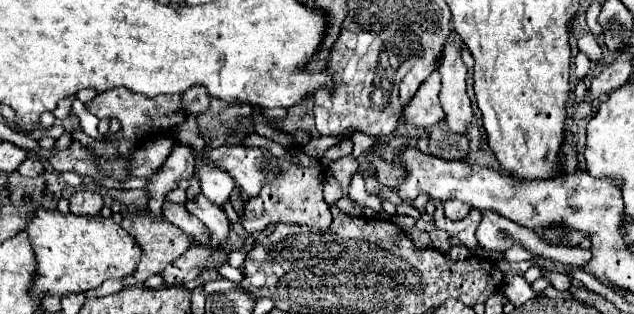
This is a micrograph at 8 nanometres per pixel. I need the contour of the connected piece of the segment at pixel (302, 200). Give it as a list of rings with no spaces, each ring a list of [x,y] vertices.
[[[300,146],[288,148],[288,152],[298,158],[296,162],[290,160],[278,160],[280,174],[274,182],[264,186],[256,198],[250,198],[244,206],[244,216],[240,224],[244,226],[246,232],[260,232],[270,224],[306,224],[310,228],[320,228],[326,230],[332,222],[330,218],[330,208],[322,198],[322,186],[324,186],[324,164],[318,158],[310,158],[304,154]]]

